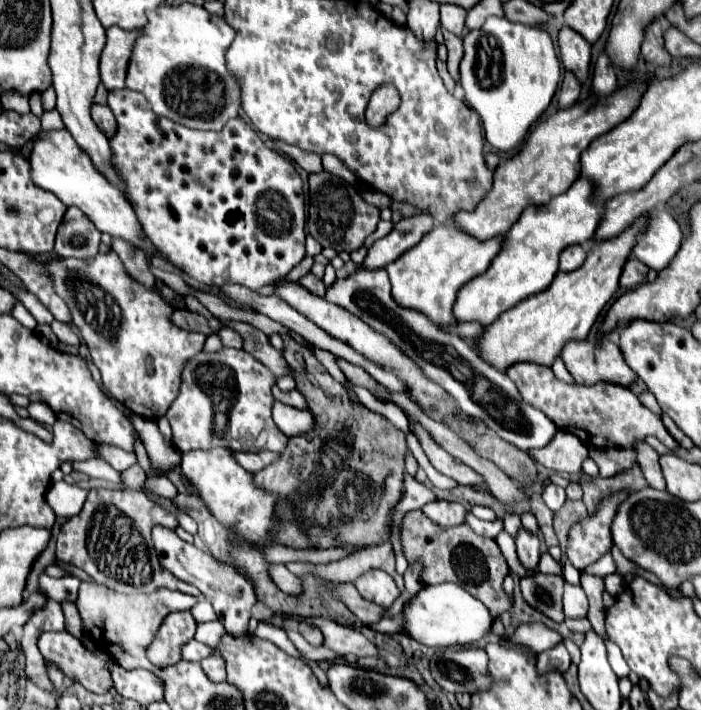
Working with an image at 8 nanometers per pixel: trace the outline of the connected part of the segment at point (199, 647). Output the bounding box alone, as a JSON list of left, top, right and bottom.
[182,639,212,661]

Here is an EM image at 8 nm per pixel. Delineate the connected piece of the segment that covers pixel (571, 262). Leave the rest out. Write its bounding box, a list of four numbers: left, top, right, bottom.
[560,245,586,271]

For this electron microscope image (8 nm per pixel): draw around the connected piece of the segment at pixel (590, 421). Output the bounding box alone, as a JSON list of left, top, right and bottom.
[506,361,678,449]

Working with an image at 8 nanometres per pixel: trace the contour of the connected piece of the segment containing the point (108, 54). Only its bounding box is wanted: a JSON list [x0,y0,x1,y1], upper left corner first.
[100,27,140,91]

